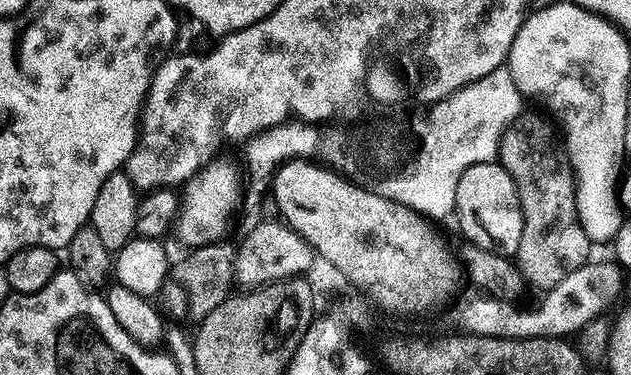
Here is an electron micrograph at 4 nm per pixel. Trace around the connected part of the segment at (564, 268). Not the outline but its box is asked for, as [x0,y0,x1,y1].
[497,113,592,289]

